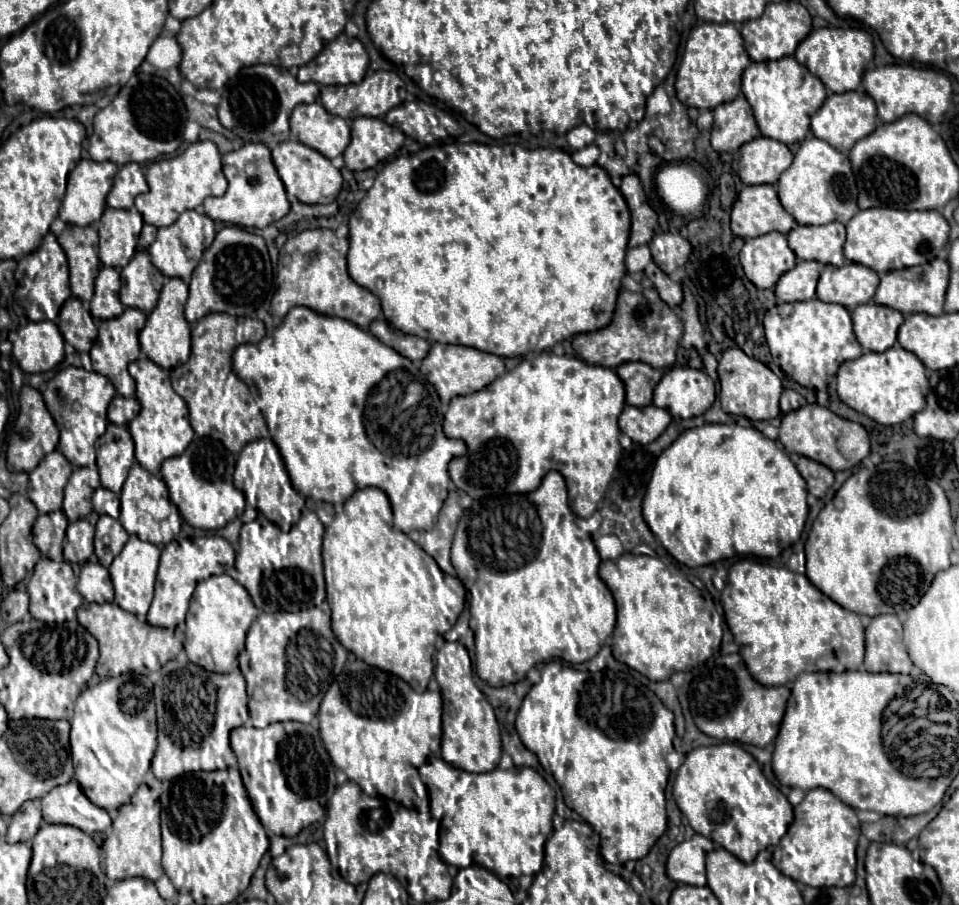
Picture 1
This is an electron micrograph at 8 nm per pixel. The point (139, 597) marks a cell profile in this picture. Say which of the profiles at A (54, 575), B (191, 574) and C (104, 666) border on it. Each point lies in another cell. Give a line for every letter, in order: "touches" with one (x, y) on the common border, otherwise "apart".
A: apart
B: touches (155, 581)
C: touches (129, 612)

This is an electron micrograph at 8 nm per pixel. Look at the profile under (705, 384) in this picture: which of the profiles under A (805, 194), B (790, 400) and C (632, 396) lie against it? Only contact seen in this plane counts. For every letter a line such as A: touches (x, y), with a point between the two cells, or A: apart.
A: apart
B: apart
C: touches (656, 385)

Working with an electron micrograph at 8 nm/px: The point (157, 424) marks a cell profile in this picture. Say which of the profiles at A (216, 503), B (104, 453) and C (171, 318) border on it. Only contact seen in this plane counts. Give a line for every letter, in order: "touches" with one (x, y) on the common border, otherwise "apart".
A: touches (175, 456)
B: touches (132, 441)
C: touches (155, 363)

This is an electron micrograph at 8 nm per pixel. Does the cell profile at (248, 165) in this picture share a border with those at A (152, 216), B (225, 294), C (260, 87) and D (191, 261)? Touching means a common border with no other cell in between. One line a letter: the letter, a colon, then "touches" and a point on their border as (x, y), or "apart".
A: touches (226, 186)
B: touches (239, 226)
C: touches (257, 142)
D: touches (208, 216)

